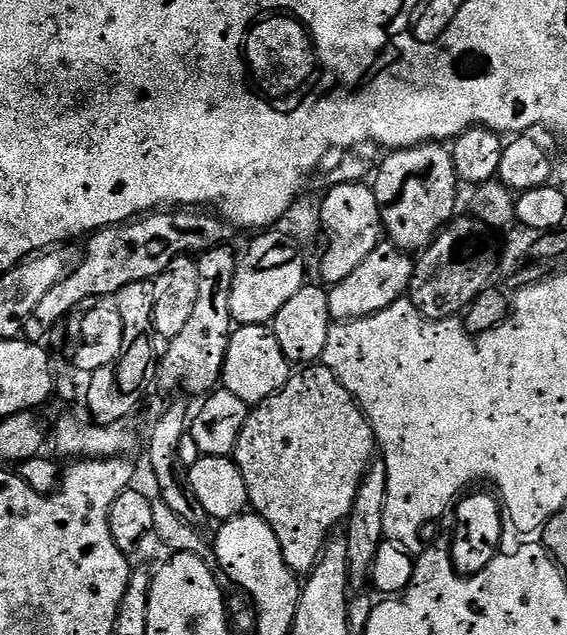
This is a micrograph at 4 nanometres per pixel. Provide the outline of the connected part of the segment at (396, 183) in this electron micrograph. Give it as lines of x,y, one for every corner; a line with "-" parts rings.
425,143
389,152
376,173
374,188
382,210
384,233
406,253
419,255
436,240
437,233
457,216
458,178
452,151
444,143

